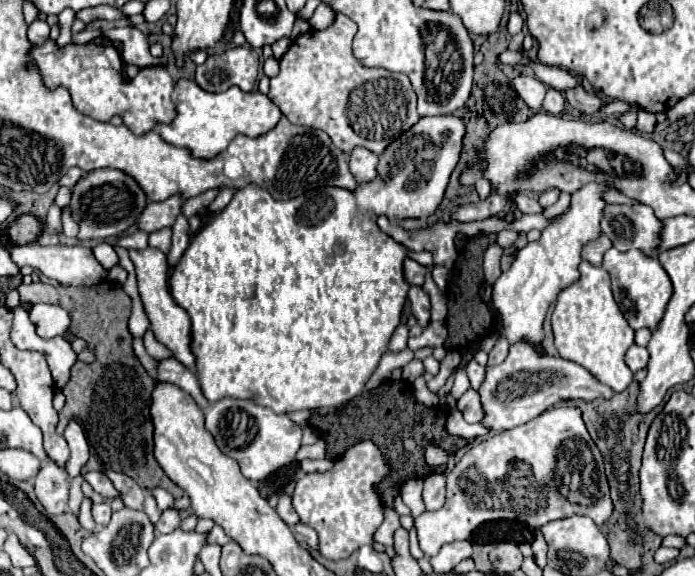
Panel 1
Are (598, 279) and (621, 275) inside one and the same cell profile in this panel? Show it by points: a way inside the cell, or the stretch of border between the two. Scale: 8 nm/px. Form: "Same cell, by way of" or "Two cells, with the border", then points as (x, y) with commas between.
Two cells, with the border (601, 266), (610, 274), (614, 299), (618, 302), (620, 311), (626, 318), (626, 321), (628, 321), (628, 325), (635, 332)

